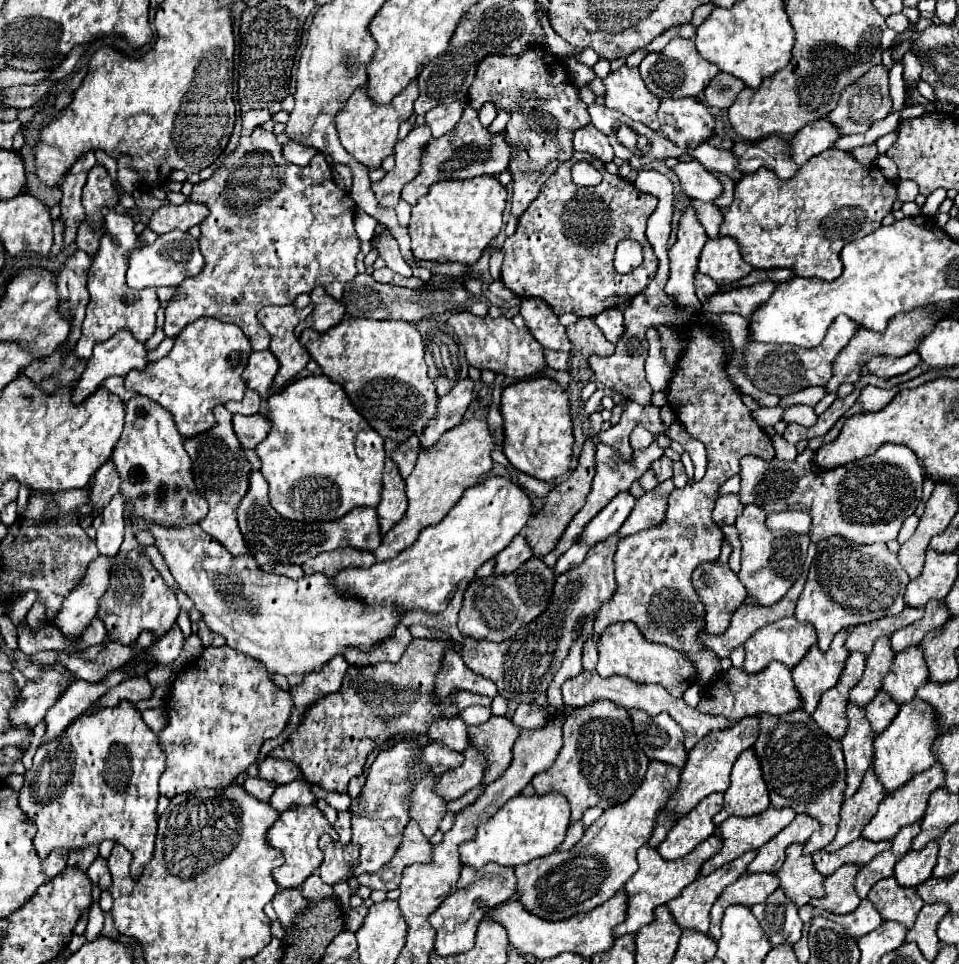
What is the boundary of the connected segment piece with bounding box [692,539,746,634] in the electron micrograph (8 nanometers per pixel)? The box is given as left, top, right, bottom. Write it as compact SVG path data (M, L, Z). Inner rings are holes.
M724 539L720 558L716 562L704 562L700 564L694 574L692 574L692 584L702 600L702 604L706 606L706 626L710 632L722 632L728 628L730 624L730 616L732 612L742 604L742 600L746 598L746 588L742 586L742 582L738 580L738 576L730 570L728 566L728 559L731 554L731 546L729 542Z

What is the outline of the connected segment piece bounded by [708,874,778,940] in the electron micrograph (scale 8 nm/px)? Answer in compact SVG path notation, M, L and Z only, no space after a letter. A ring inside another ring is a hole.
M744 874L734 884L726 886L720 898L714 902L710 912L710 930L708 936L712 940L720 938L720 922L724 916L724 910L732 904L742 906L754 906L758 902L764 902L774 890L778 888L778 880L774 874Z

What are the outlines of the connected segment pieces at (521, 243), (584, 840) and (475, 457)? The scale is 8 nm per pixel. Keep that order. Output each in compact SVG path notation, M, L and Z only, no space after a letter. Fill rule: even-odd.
M574 152L574 158L584 158L584 160L594 162L596 168L604 174L604 180L594 188L578 186L570 180L570 162L564 162L562 166L558 166L558 170L554 172L554 178L550 178L550 182L546 182L546 186L542 186L542 194L520 216L514 236L506 238L502 244L502 252L504 252L502 282L520 298L526 298L526 296L542 298L556 314L574 312L578 316L596 316L598 312L602 312L606 308L618 308L626 302L630 302L630 298L634 298L638 292L642 292L646 288L646 284L650 284L650 280L654 278L656 268L658 268L658 258L654 256L654 250L648 244L644 232L646 232L646 220L658 206L658 198L636 190L636 186L632 182L628 182L626 178L610 174L604 168L604 162L590 154ZM622 238L638 240L644 246L642 266L638 266L636 270L632 270L630 274L624 274L624 276L618 274L612 264L614 248Z
M652 760L642 786L630 802L604 810L604 814L584 832L580 842L568 852L554 852L546 858L536 858L516 870L516 894L522 906L542 920L566 920L578 912L588 912L612 898L636 868L636 850L646 844L658 810L666 804L670 792L676 790L680 770Z
M472 418L466 420L452 430L448 430L432 450L422 450L416 462L414 472L406 480L406 496L408 496L408 510L402 522L394 526L384 542L378 546L374 552L376 560L390 560L404 548L408 548L416 538L418 532L424 526L440 522L452 506L460 500L464 490L480 484L482 476L492 470L494 460L492 460L492 450L496 446L492 428L488 426L486 418Z

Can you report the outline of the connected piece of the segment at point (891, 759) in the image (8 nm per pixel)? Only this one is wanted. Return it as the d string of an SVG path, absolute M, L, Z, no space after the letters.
M914 698L908 704L902 704L892 724L874 738L874 756L872 756L872 768L884 786L886 794L894 794L898 788L902 788L912 776L924 772L934 764L934 756L930 754L930 746L936 738L936 722L934 712L920 700Z

